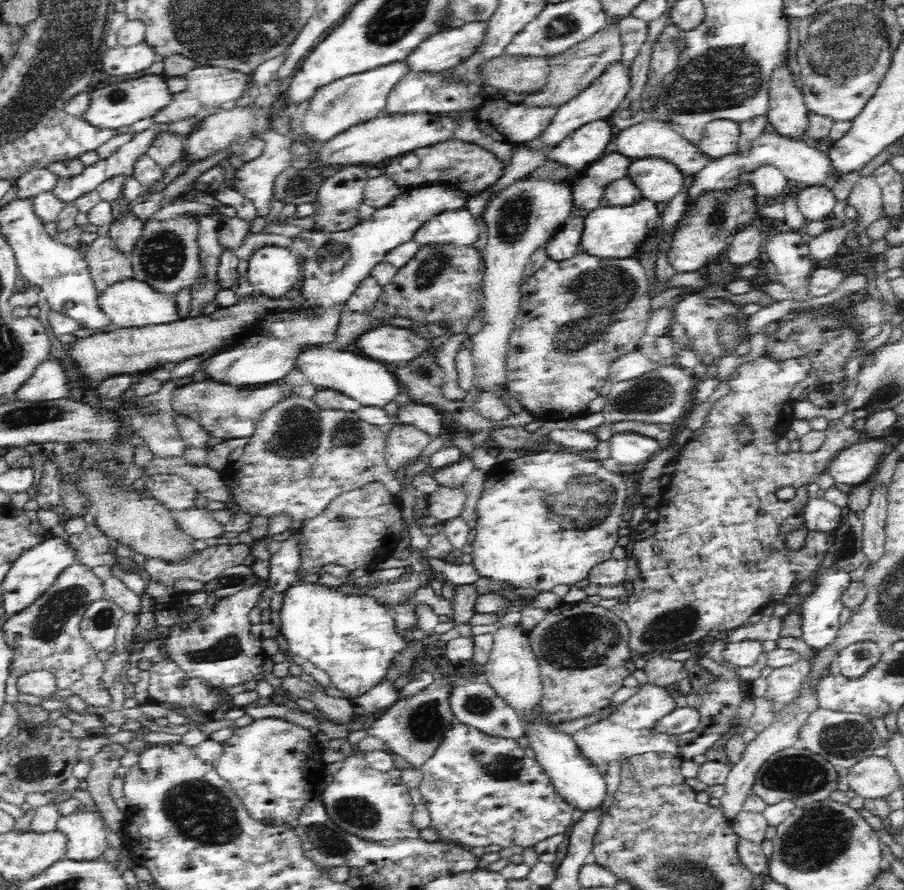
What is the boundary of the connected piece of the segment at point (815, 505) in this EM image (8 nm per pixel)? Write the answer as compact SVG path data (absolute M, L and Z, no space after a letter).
M810 495L802 512L805 530L832 533L840 524L844 510L824 498Z

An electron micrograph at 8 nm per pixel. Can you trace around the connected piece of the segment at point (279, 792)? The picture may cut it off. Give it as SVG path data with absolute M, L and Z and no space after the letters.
M262 718L253 720L248 726L237 727L233 735L223 743L222 755L213 764L220 779L232 788L240 799L244 810L254 823L272 827L290 827L295 830L301 813L308 802L315 799L316 785L323 783L326 764L315 730L282 720L281 718Z

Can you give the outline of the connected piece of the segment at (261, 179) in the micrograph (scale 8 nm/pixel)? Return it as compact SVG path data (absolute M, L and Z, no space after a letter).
M260 129L255 132L256 137L260 137L265 142L264 152L254 160L245 163L242 168L234 171L234 176L228 179L227 186L230 186L234 192L242 194L244 198L252 200L256 207L256 216L266 219L270 213L270 202L273 196L273 180L285 168L289 167L291 159L291 142L294 141L290 135L282 135L274 129Z

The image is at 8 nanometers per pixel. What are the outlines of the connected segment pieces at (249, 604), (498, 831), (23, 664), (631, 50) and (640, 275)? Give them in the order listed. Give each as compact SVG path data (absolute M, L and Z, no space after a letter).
M268 537L256 540L250 548L254 558L250 567L260 578L258 586L250 586L232 596L221 598L206 612L198 611L198 618L190 624L176 623L168 626L166 638L161 640L160 652L165 658L174 660L190 678L198 678L210 687L226 689L240 686L262 672L262 664L269 656L264 652L261 640L250 633L252 622L248 619L248 613L257 605L258 596L269 588L269 570L273 556L266 548L269 540Z
M458 720L446 727L440 746L419 770L423 773L419 789L422 804L428 808L431 818L430 828L438 832L444 843L454 843L465 849L489 844L502 848L534 846L553 835L565 834L573 821L575 808L556 793L544 769L535 758L525 756L525 749L517 741L486 734Z
M75 563L68 566L50 588L44 591L32 604L24 610L12 615L2 627L5 641L12 651L10 670L5 684L4 700L13 705L19 702L38 705L43 696L27 695L18 688L20 676L37 670L47 670L54 674L57 688L72 690L88 705L109 707L113 703L109 690L100 684L100 675L105 664L96 657L96 651L86 642L80 630L80 622L88 607L101 598L109 600L104 591L104 583L97 578L92 568Z
M633 15L619 20L618 27L620 27L622 39L624 39L624 52L622 52L620 63L624 67L624 71L631 73L632 64L634 64L636 56L640 54L640 48L644 46L646 38L648 38L650 25Z
M579 252L574 258L568 260L557 261L548 257L541 266L528 276L528 280L524 280L521 285L523 295L518 315L515 319L515 327L508 344L508 355L506 370L508 375L507 390L510 394L520 402L522 408L531 413L536 420L544 421L572 421L576 417L586 414L589 410L591 401L594 400L602 386L608 382L609 370L612 363L616 363L624 354L629 354L638 350L638 342L644 337L646 327L648 327L652 312L652 304L650 296L650 278L646 268L642 266L640 260L636 257L630 258L600 258L592 256L586 252Z

